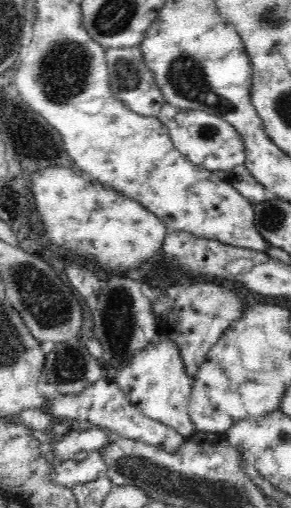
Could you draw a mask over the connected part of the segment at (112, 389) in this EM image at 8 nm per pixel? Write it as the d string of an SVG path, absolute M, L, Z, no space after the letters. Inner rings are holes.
M104 373L97 382L87 386L83 392L51 399L44 408L53 416L55 421L71 422L67 424L72 427L75 427L79 422L89 422L89 424L112 430L123 438L140 440L157 448L163 448L165 452L179 452L181 444L186 440L184 435L179 434L174 428L145 416L131 404L115 380L109 379Z

